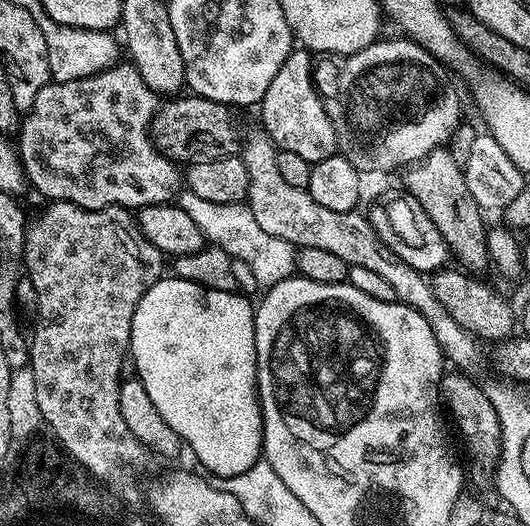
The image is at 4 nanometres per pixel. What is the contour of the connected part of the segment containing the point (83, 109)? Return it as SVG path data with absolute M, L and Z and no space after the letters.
M120 61L115 66L106 68L97 75L88 76L85 79L62 81L57 83L49 81L42 89L38 89L38 97L34 97L34 105L23 116L18 132L18 150L20 161L24 164L24 174L27 182L32 183L45 195L45 200L59 201L61 203L73 203L79 207L85 207L91 211L97 211L103 207L127 207L139 209L149 207L155 203L171 203L179 196L182 190L182 171L171 159L167 159L152 143L150 128L152 119L162 106L161 96L158 96L142 81L142 73L138 73L135 63Z

